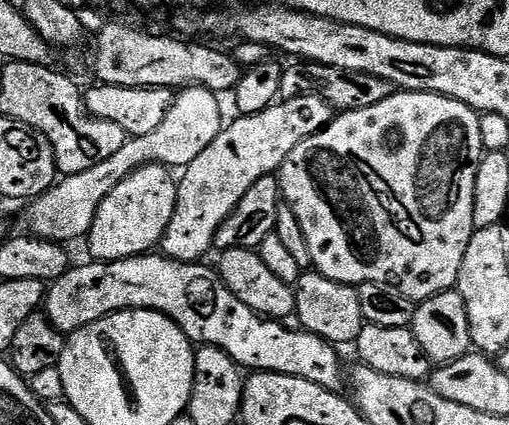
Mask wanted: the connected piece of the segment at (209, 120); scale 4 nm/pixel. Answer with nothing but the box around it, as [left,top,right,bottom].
[27,86,224,244]

